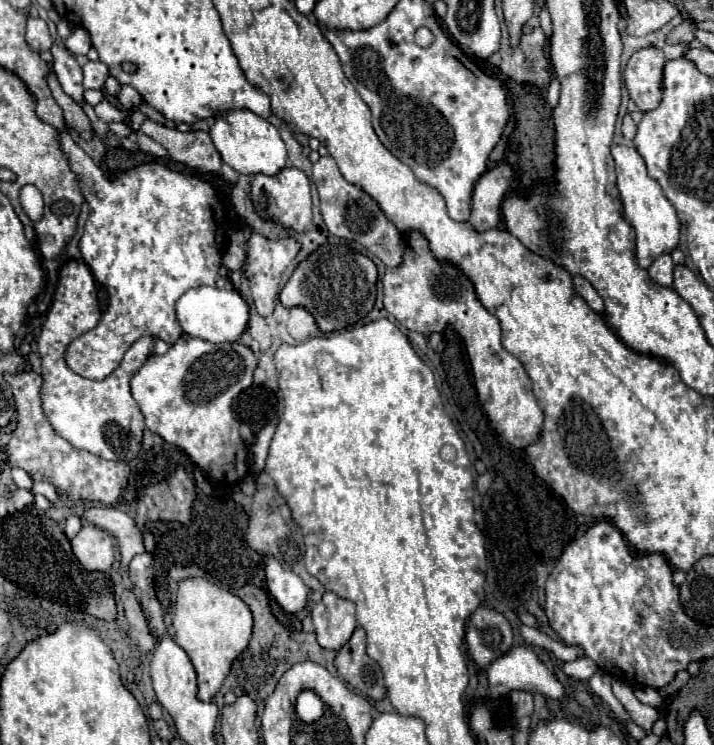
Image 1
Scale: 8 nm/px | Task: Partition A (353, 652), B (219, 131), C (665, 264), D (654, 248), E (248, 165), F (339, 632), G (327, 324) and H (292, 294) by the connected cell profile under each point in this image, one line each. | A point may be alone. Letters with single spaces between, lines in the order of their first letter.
A
B E
C
D
F
G H

